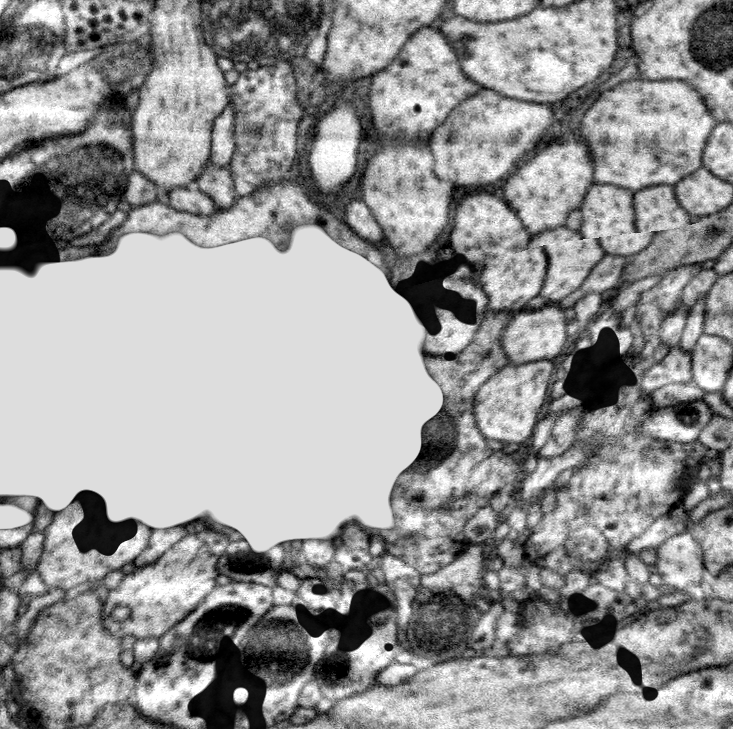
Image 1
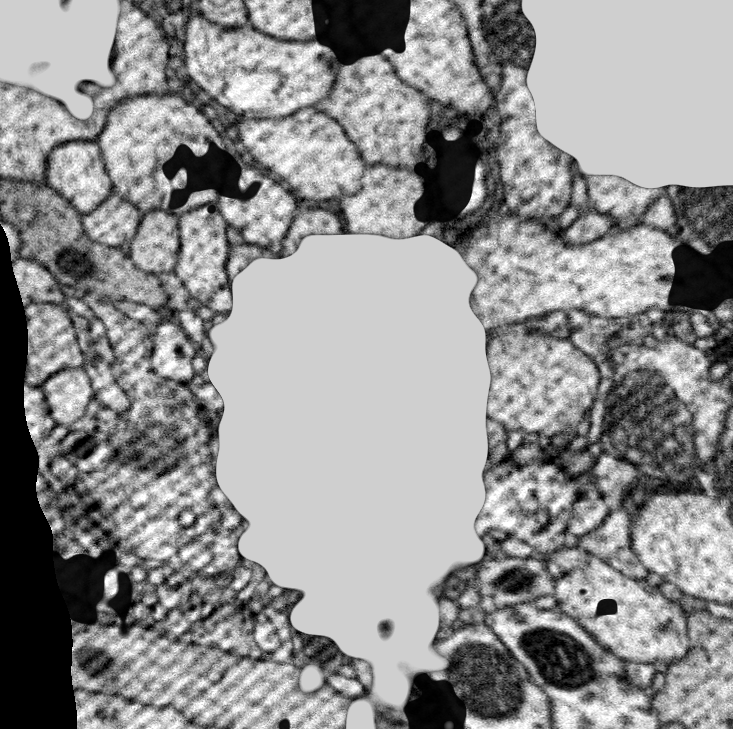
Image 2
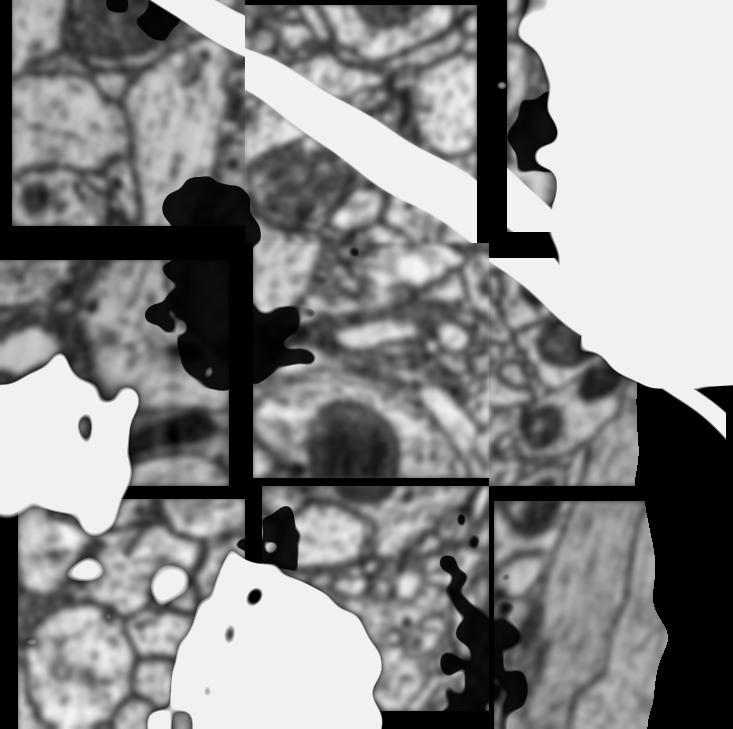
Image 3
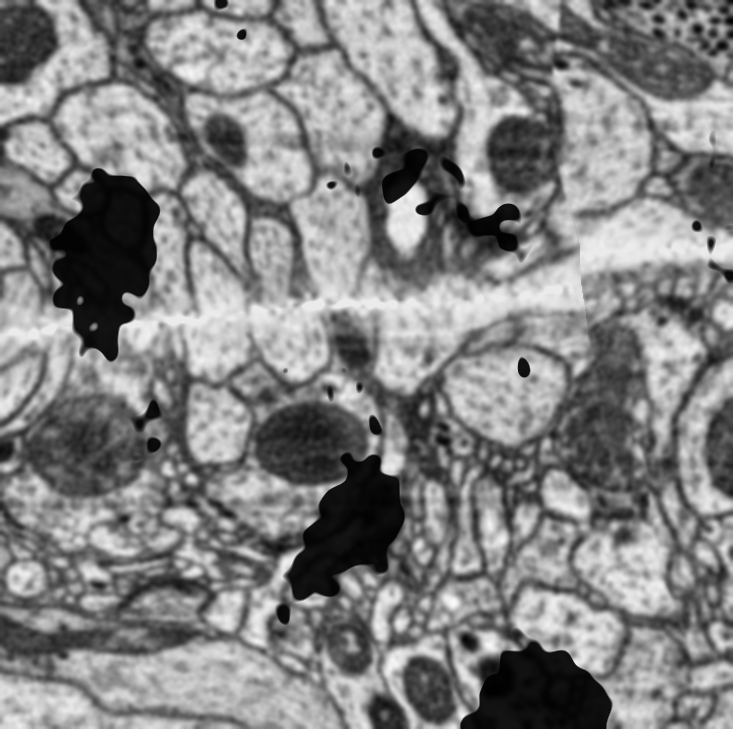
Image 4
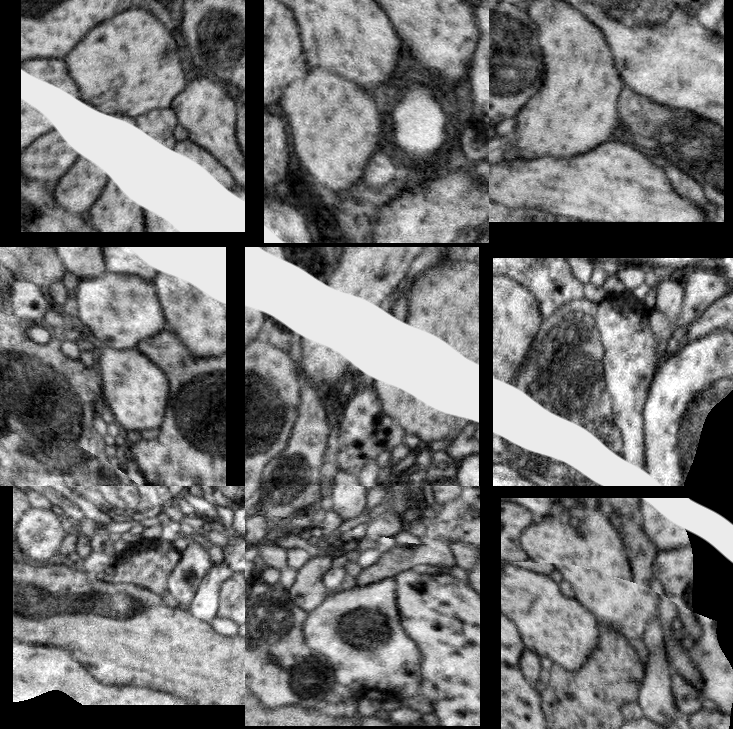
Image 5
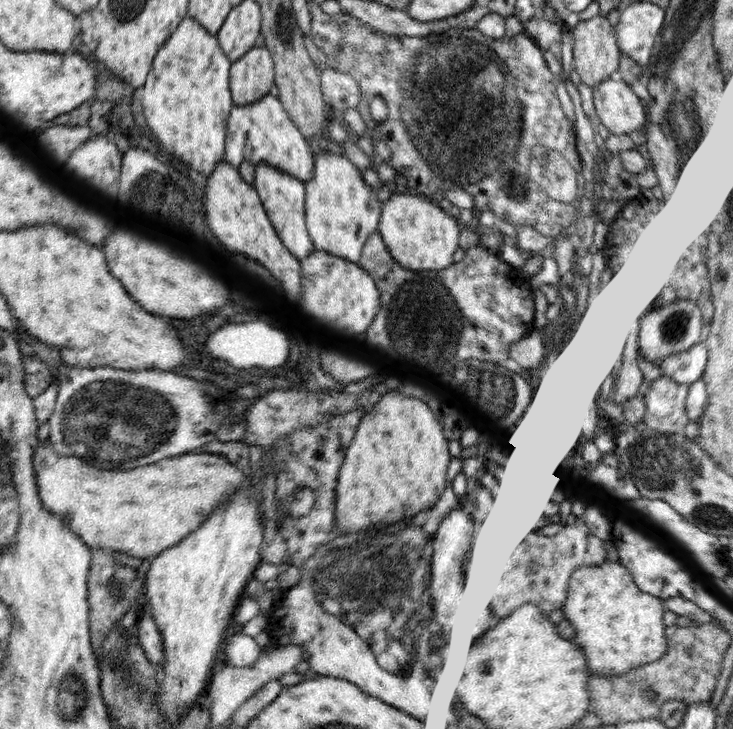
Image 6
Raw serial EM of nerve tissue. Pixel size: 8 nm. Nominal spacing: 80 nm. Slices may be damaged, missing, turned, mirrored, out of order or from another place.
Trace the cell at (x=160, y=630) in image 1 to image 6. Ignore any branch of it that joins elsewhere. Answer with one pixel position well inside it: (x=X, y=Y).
(x=621, y=622)

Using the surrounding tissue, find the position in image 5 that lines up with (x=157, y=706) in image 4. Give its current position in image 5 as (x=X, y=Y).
(x=131, y=675)

